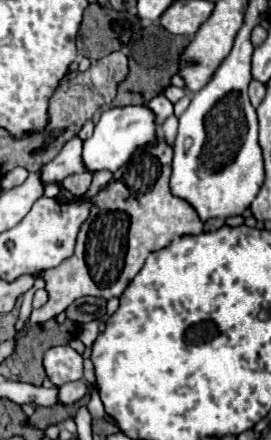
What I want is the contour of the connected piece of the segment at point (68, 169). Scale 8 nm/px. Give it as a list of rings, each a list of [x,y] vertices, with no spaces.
[[[78,137],[70,139],[62,151],[42,167],[42,183],[60,183],[68,175],[74,173],[86,173],[88,169],[84,167],[82,161],[82,141]]]

